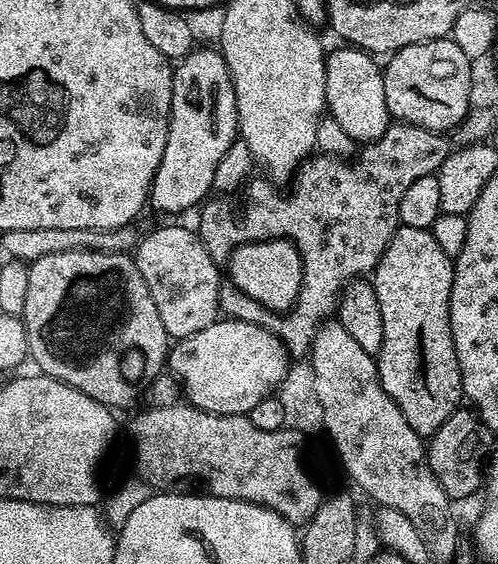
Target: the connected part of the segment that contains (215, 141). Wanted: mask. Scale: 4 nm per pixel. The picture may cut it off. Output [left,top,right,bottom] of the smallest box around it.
[148,47,239,213]

